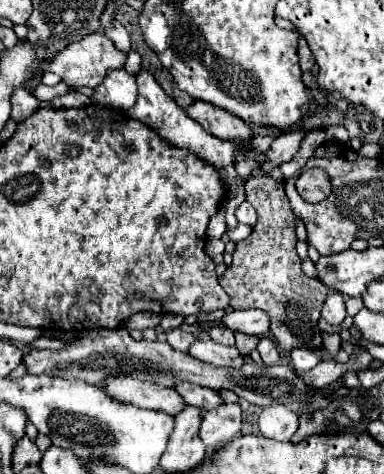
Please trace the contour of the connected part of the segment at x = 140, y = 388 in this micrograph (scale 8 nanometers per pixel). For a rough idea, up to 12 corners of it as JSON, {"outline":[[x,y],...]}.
{"outline":[[108,379],[112,397],[144,409],[180,413],[186,405],[172,387]]}

